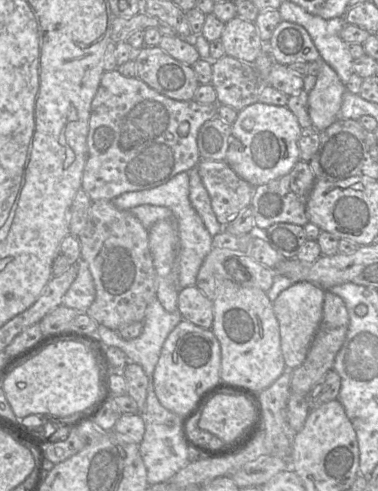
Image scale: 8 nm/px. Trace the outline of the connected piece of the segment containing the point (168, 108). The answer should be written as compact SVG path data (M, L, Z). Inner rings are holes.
M118 70L105 71L102 75L99 88L94 96L91 103L91 114L89 120L89 131L87 135L87 161L84 167L84 172L82 176L82 188L88 194L92 201L96 200L113 200L116 197L122 195L126 192L140 191L150 189L159 186L168 180L170 180L175 175L183 172L189 171L191 168L198 165L200 162L200 154L197 145L197 136L201 126L208 120L218 116L218 103L216 104L201 104L195 100L189 101L178 101L166 97L151 87L149 87L145 82L143 82L138 77L125 77ZM181 123L189 123L189 131L186 136L180 136L178 133L178 127Z

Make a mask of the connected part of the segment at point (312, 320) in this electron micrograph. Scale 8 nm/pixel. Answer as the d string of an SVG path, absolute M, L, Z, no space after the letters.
M298 282L282 291L273 302L273 311L280 327L281 350L286 369L294 370L305 361L323 317L326 290L310 283Z

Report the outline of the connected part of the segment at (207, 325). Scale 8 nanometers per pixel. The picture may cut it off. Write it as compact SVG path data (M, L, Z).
M197 286L180 289L178 311L182 319L204 329L211 329L214 318L213 301L208 299Z

